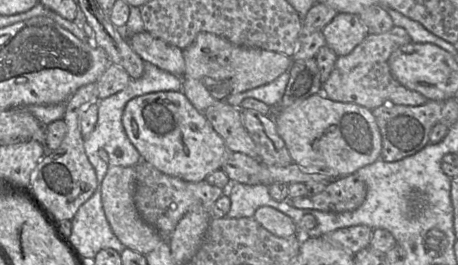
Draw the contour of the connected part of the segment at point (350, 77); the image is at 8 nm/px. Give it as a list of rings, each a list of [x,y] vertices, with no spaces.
[[[397,26],[382,34],[368,34],[348,55],[337,57],[333,70],[322,84],[322,93],[333,101],[354,103],[371,111],[384,104],[425,104],[428,101],[425,96],[404,87],[393,77],[388,63],[393,51],[411,41],[407,31]]]

